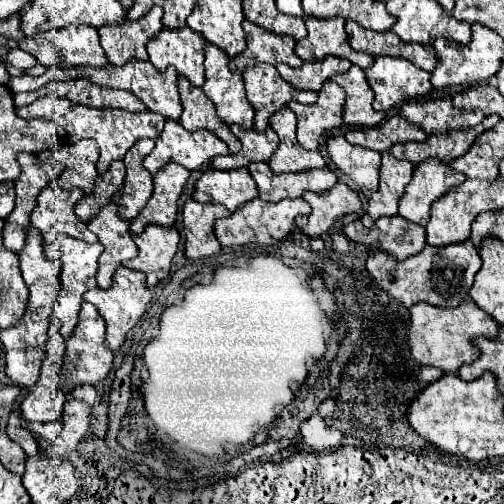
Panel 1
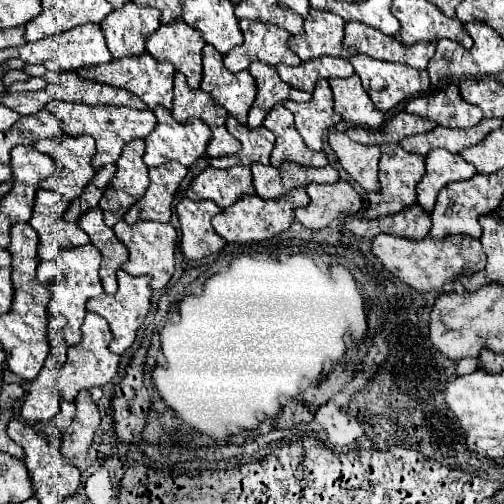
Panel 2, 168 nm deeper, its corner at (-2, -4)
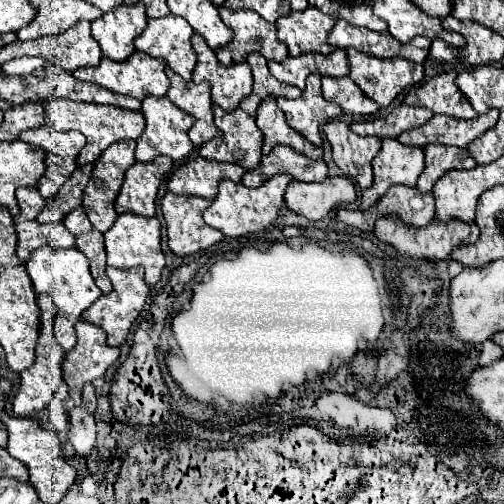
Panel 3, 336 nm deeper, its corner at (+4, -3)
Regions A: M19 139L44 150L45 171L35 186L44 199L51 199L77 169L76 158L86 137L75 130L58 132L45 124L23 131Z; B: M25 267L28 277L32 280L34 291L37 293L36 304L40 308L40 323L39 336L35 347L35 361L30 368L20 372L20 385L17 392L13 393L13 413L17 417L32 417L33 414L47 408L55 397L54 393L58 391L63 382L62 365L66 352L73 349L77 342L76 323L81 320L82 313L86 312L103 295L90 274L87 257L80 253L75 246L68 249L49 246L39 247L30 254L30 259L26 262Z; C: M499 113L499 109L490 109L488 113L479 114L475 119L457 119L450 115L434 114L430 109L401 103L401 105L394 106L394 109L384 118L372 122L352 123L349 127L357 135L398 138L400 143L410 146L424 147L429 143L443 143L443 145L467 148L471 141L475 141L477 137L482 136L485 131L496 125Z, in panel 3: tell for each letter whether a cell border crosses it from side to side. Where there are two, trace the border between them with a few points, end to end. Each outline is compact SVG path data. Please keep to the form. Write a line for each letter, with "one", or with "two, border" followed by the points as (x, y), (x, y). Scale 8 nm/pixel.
A: one
B: two, border (37, 294), (45, 292), (55, 305), (52, 332), (55, 340), (65, 352)
C: two, border (435, 114), (424, 124), (405, 130), (398, 137)

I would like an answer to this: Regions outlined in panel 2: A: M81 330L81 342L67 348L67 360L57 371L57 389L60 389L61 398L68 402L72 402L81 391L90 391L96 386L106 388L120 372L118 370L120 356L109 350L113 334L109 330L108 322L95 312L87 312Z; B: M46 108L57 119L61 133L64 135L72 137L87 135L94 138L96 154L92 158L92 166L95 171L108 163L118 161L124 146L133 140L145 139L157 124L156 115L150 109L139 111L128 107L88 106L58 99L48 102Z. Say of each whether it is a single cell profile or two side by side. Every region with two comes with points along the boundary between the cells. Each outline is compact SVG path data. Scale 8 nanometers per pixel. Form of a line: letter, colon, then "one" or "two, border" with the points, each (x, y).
A: one
B: one

